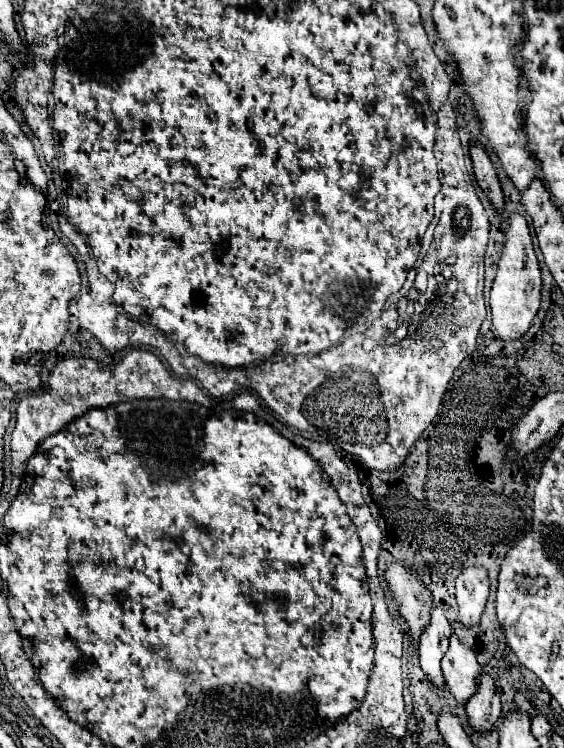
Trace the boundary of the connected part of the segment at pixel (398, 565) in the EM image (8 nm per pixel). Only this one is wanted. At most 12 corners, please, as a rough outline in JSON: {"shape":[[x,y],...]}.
{"shape":[[400,560],[384,578],[414,644],[430,618],[430,590]]}

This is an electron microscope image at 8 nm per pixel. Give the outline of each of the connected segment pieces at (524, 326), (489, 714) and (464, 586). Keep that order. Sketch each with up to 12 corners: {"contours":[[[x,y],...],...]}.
{"contours":[[[512,214],[490,290],[492,330],[528,332],[540,268],[522,214]],[[478,676],[476,694],[466,702],[468,722],[492,730],[502,716],[496,682]],[[480,564],[456,578],[456,600],[464,626],[478,624],[490,590]]]}

